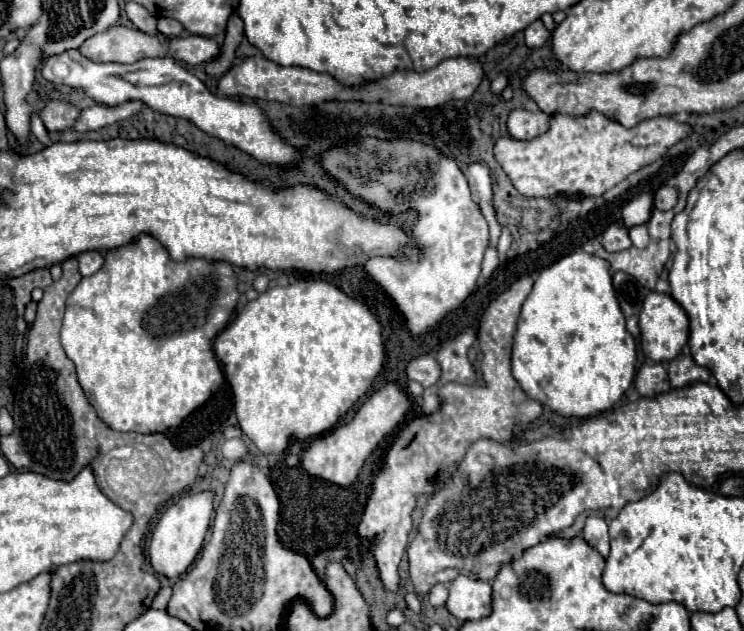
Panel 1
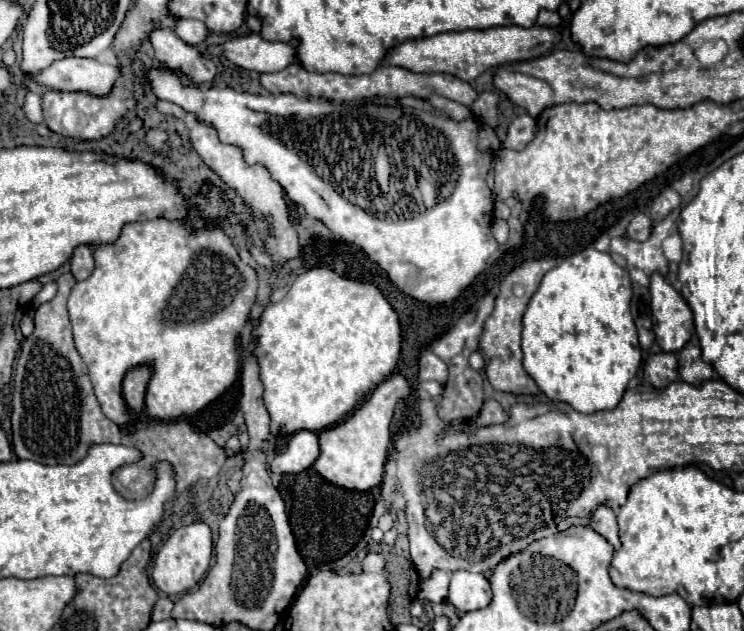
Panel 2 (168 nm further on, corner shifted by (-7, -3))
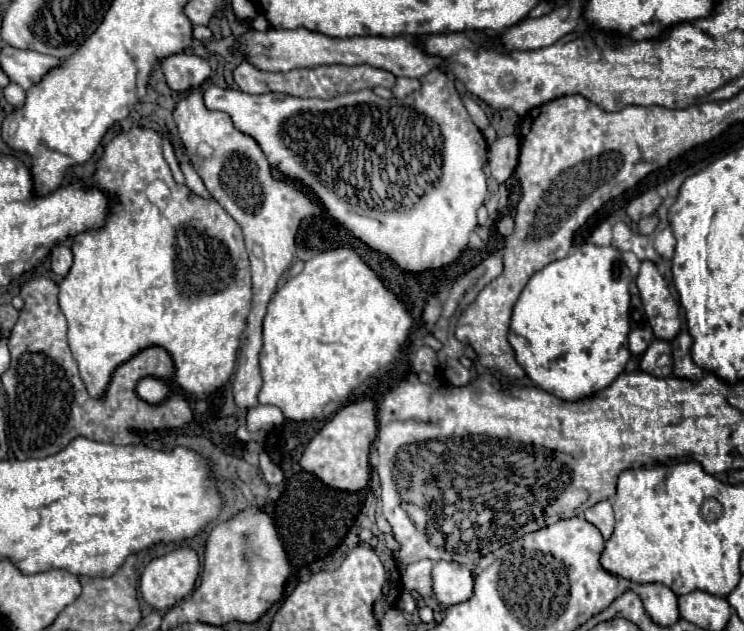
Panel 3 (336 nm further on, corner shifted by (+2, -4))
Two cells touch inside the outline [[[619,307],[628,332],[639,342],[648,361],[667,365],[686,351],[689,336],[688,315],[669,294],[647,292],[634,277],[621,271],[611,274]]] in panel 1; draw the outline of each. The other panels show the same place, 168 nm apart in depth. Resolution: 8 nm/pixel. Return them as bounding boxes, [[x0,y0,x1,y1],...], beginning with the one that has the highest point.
[[611,271,648,341],[638,292,689,365]]

